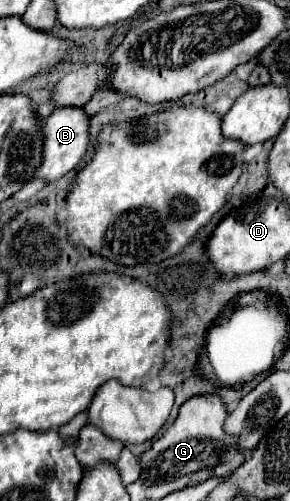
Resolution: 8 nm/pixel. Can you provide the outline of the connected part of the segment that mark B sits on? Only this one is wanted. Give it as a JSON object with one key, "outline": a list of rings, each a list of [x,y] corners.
{"outline":[[[60,107],[52,111],[52,115],[44,121],[44,155],[40,167],[36,167],[34,171],[36,179],[44,179],[48,183],[56,181],[80,163],[82,155],[90,145],[88,121],[90,117],[80,107]]]}

